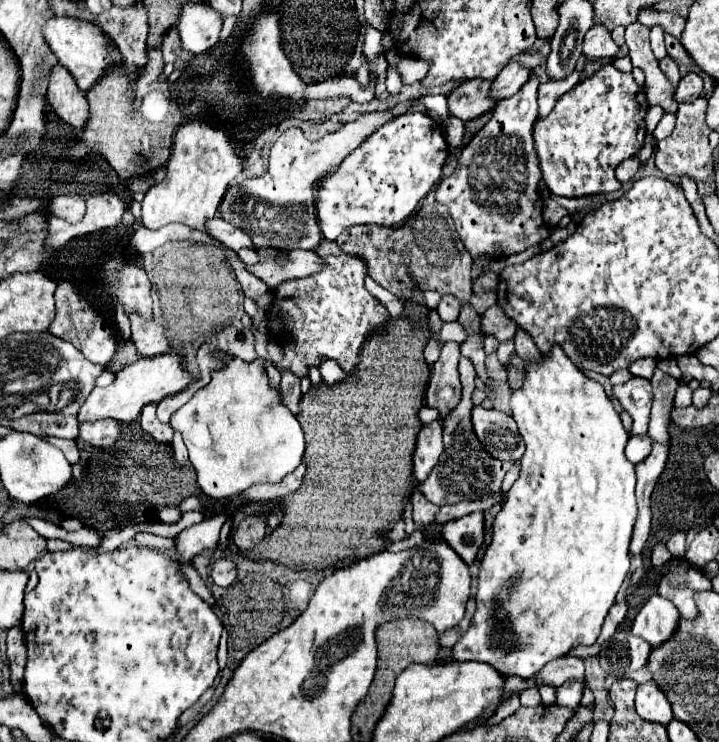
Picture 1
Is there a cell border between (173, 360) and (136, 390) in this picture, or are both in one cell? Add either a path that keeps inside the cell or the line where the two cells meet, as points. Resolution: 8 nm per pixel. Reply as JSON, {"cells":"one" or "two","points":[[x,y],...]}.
{"cells":"one","points":[[155,374]]}

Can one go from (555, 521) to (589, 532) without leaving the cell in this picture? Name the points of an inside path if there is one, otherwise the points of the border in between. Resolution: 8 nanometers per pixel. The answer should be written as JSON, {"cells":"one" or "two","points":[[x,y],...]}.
{"cells":"one","points":[[572,525]]}

